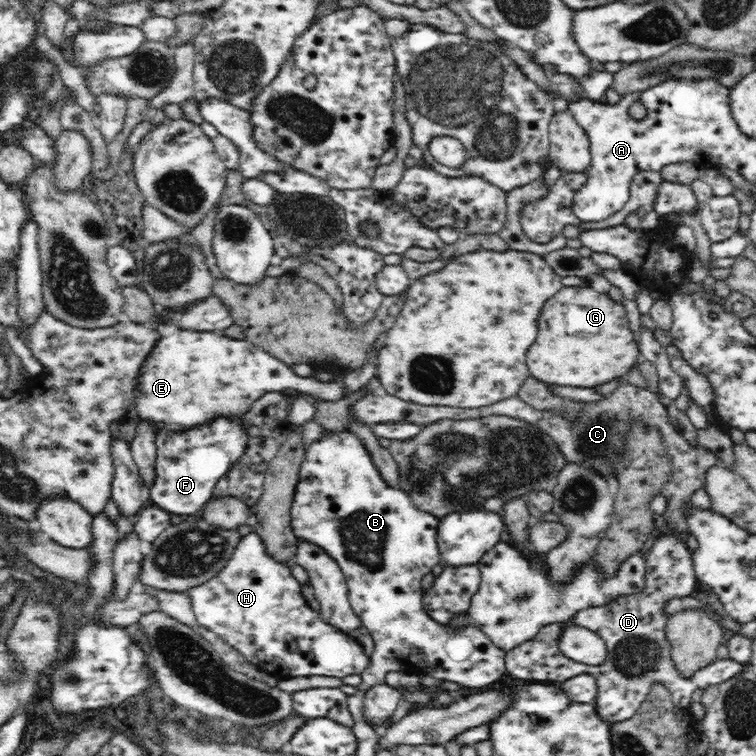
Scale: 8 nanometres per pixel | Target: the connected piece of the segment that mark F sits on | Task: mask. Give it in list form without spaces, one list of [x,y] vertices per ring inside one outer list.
[[[217,416],[181,431],[166,433],[164,429],[159,430],[155,434],[156,480],[149,490],[150,499],[175,518],[200,514],[205,504],[212,500],[216,484],[246,452],[248,433],[242,420],[243,417]]]

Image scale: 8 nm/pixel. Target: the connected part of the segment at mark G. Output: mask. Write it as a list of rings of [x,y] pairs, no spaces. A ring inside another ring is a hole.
[[[587,285],[564,286],[542,308],[538,338],[526,354],[532,376],[548,385],[580,388],[594,388],[618,378],[625,380],[640,352],[624,308]]]

